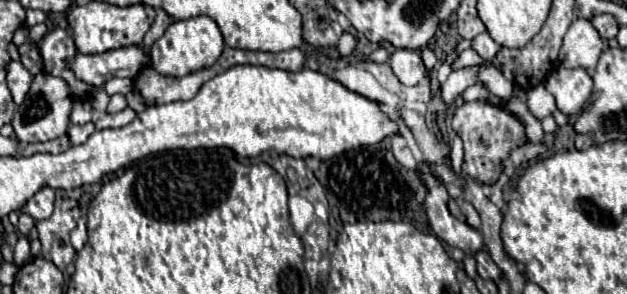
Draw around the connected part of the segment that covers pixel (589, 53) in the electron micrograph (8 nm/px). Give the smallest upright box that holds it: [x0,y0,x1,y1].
[559,18,605,70]

